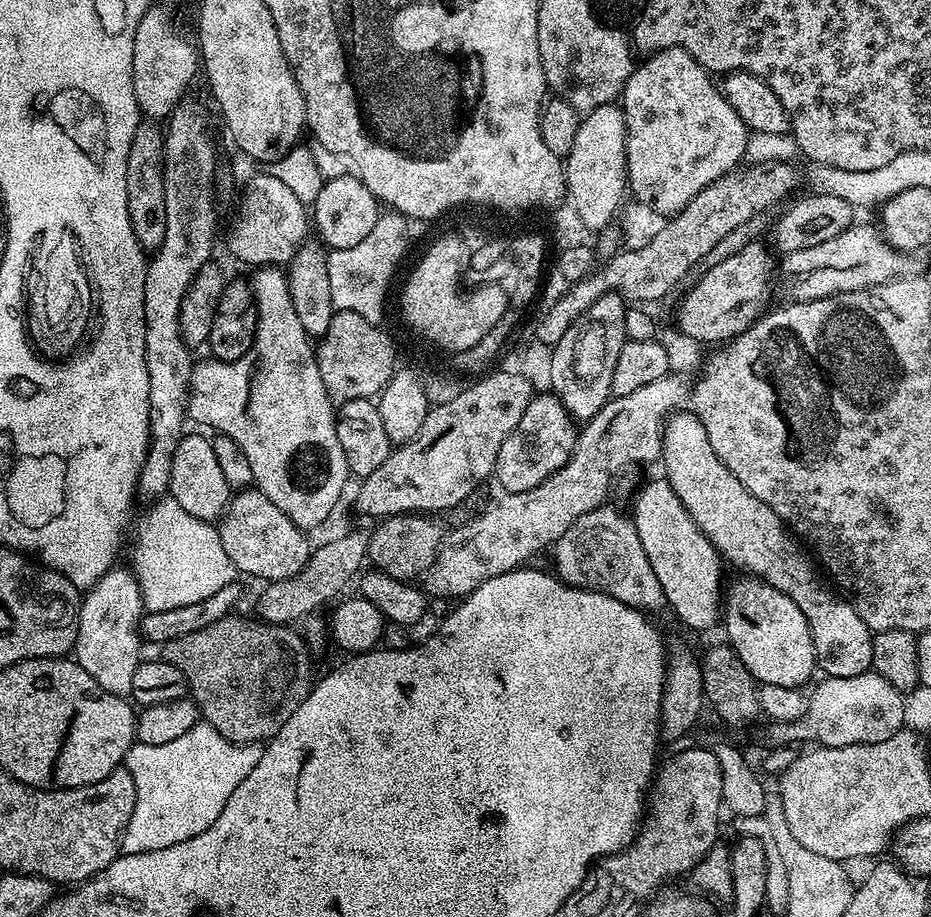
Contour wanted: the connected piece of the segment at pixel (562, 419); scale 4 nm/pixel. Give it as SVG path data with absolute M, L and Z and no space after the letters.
M555 394L533 395L530 406L526 406L518 426L502 442L494 469L494 480L504 487L505 493L534 490L546 478L550 478L572 457L578 435L577 421L564 411L562 402Z

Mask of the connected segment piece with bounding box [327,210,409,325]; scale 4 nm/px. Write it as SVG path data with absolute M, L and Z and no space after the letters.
M394 210L383 213L361 242L348 250L333 249L327 255L330 294L335 307L348 308L372 324L383 323L384 304L394 272L408 246L407 219Z

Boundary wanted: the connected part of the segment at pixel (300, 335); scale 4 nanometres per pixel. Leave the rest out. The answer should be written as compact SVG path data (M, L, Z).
M260 266L253 272L256 273L250 277L250 283L252 285L252 297L256 299L257 322L256 337L252 340L250 350L246 354L242 354L242 358L237 360L207 358L208 360L202 361L201 364L199 361L193 367L192 376L188 380L186 416L189 421L197 420L200 424L209 424L213 428L211 430L213 433L234 438L234 442L238 442L238 446L242 446L242 454L246 454L246 459L250 461L250 470L252 471L255 487L259 488L262 494L266 494L266 498L270 498L270 502L274 502L274 506L278 506L278 510L282 510L282 514L286 514L286 518L290 518L294 522L294 526L305 530L313 530L312 528L318 527L335 510L336 503L339 502L340 495L344 492L344 487L347 486L348 480L350 481L346 454L342 454L342 442L338 442L338 430L336 429L337 409L326 394L326 386L322 386L322 374L316 365L314 344L306 330L302 328L297 311L294 310L287 275L276 266Z

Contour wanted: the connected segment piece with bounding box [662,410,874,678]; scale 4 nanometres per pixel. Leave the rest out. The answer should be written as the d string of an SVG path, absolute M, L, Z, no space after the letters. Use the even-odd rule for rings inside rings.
M677 410L669 416L664 424L664 450L662 453L662 465L664 464L663 475L666 477L668 485L678 494L682 506L690 514L700 528L702 534L713 544L716 551L720 553L725 561L737 564L740 568L745 568L745 573L751 574L757 580L765 580L770 586L774 586L779 592L784 592L798 610L806 618L810 626L810 638L814 638L814 654L819 671L824 676L834 678L854 678L854 674L862 674L872 667L872 637L873 632L868 629L866 622L857 614L855 608L839 591L831 592L824 585L825 577L821 569L814 563L813 557L802 547L801 541L790 531L787 524L766 506L766 502L758 502L730 470L714 454L714 446L710 446L710 438L706 438L706 426L691 410Z

